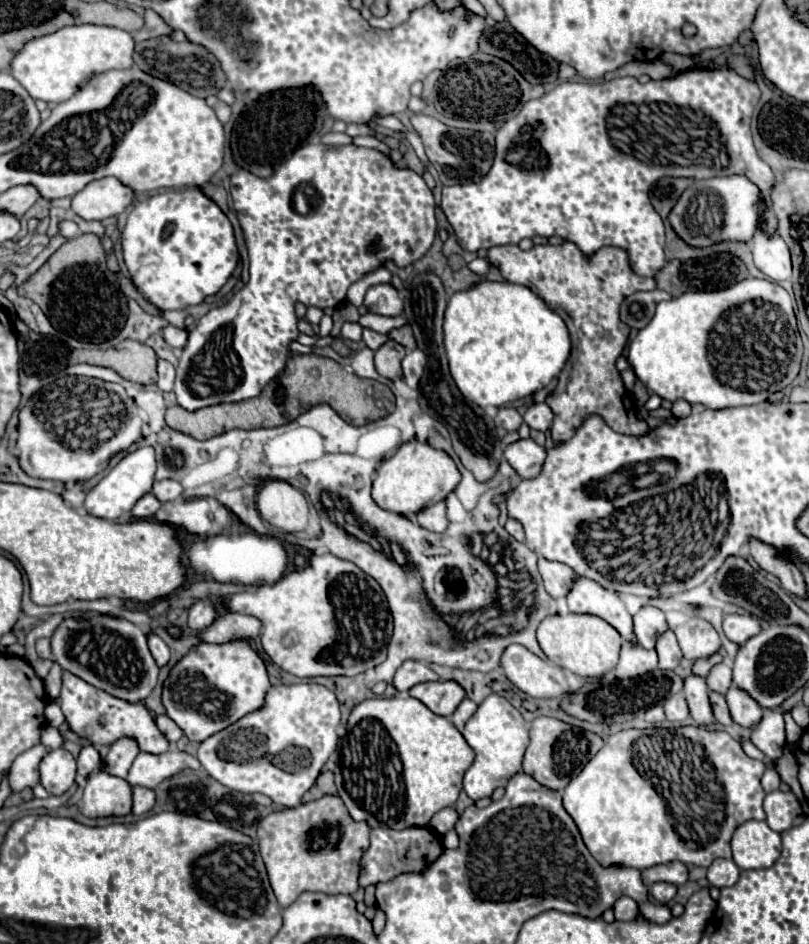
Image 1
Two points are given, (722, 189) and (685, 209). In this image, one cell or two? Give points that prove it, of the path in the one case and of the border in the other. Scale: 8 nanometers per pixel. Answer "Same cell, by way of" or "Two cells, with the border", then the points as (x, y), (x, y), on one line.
Same cell, by way of (693, 191), (685, 201)

